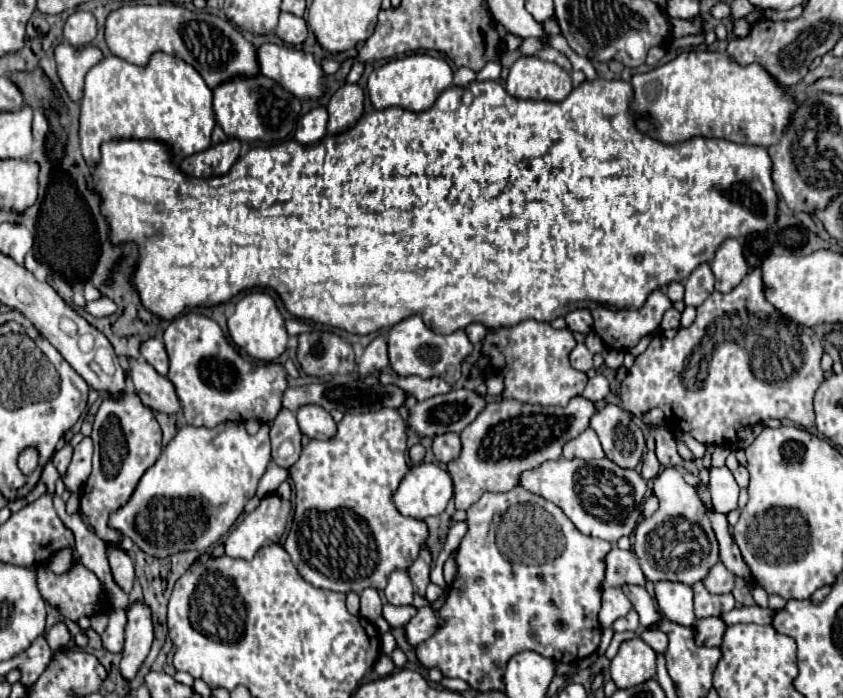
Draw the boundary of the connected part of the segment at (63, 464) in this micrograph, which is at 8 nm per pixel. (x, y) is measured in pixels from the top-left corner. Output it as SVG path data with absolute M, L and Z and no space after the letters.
M67 443L63 449L55 451L55 455L53 455L53 459L51 459L61 477L63 477L65 471L67 471L67 465L69 465L69 461L71 461L71 453L73 453L73 447Z

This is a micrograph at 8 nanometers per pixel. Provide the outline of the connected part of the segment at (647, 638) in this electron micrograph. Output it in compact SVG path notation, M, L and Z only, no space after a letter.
M645 629L645 631L641 631L639 633L639 637L649 645L649 647L653 647L653 651L657 651L657 653L663 653L665 649L667 649L667 635L663 633L663 631L649 631L649 629Z

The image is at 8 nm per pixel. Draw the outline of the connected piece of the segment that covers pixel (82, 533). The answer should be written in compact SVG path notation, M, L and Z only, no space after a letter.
M53 495L53 504L58 516L71 529L71 533L75 537L75 549L79 553L79 561L101 579L103 589L109 593L111 607L125 609L129 605L129 599L127 599L129 595L123 593L111 577L109 563L107 563L107 543L85 523L81 513L67 515L65 502L61 497Z

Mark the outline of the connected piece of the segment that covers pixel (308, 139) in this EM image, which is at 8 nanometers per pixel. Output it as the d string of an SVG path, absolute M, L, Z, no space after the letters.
M317 107L303 115L295 129L295 139L301 145L315 145L327 135L327 111L325 107Z

